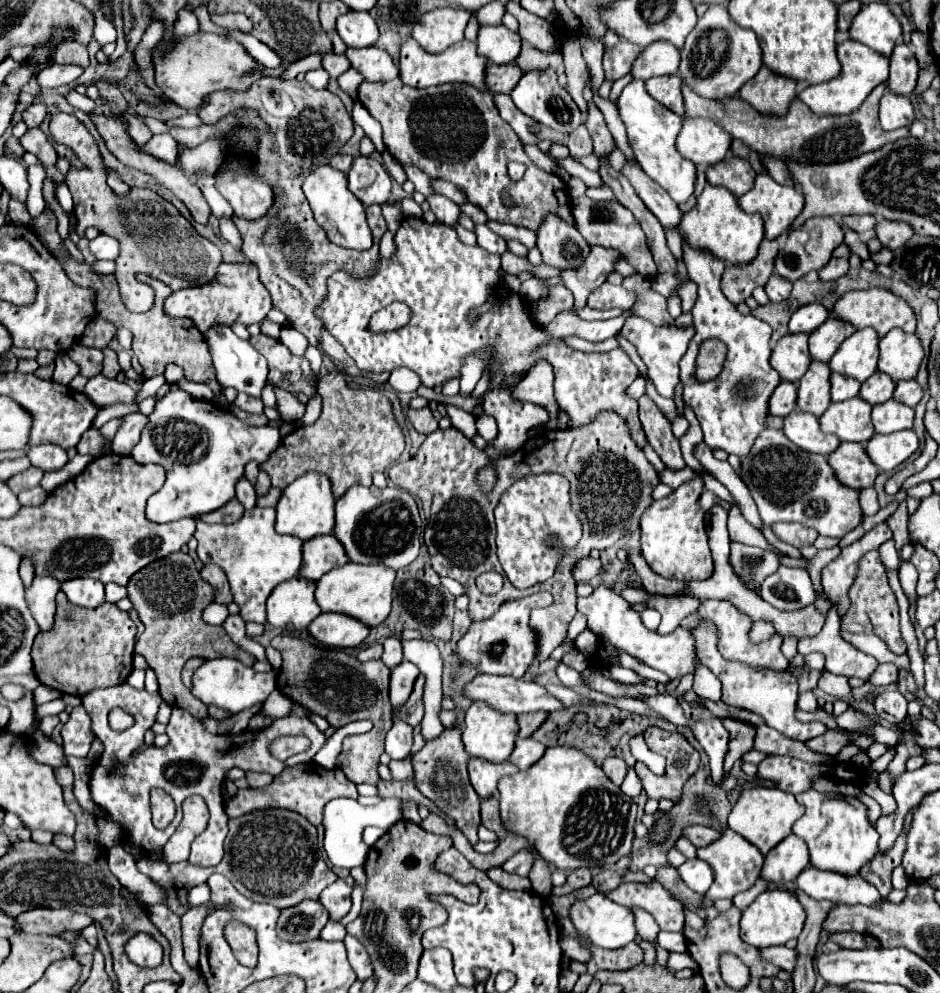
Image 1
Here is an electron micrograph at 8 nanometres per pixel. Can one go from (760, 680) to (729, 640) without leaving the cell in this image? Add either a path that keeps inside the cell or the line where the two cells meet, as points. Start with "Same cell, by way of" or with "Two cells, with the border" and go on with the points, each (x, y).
Two cells, with the border (710, 621), (717, 627), (718, 651), (720, 651), (724, 659), (745, 663), (755, 670), (767, 668), (775, 669), (776, 671), (785, 670)

